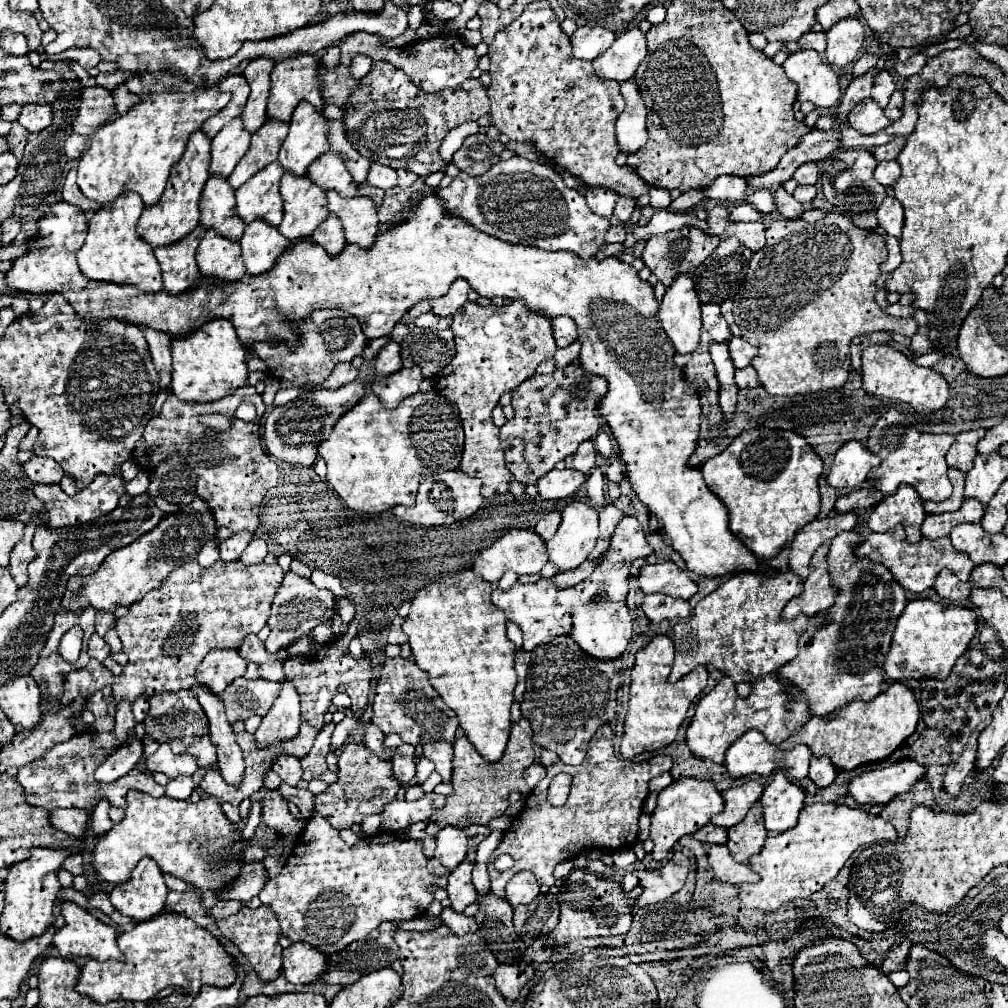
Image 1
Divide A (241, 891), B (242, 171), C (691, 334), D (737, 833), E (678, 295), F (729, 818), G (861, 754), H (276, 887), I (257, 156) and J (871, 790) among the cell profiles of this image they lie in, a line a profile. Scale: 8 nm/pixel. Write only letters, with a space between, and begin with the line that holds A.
A
B I
C E
D
F
G
H
J

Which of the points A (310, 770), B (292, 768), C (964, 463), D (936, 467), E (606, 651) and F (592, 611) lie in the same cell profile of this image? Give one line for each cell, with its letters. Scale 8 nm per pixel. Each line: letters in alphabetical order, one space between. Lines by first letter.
A
B
C
D
E F

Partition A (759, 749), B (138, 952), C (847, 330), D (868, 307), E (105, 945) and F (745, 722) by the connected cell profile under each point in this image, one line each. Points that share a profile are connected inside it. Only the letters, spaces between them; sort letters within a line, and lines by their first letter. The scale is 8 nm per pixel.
A
B
C D
E
F

